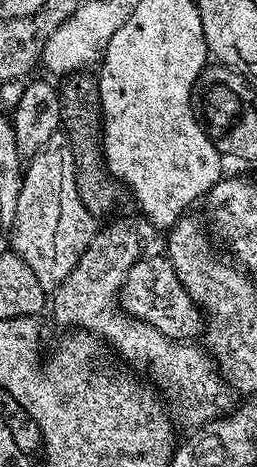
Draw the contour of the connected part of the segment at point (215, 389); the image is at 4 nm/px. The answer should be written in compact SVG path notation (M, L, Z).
M135 217L120 218L117 222L110 223L109 226L101 225L97 229L94 240L88 245L86 252L70 272L70 276L66 276L66 280L62 280L62 284L57 286L51 295L52 318L60 326L72 326L68 328L79 328L81 331L95 335L96 338L107 343L109 347L113 346L132 365L137 365L142 370L148 370L153 378L151 381L162 385L165 395L168 393L174 401L184 402L180 406L180 411L174 414L175 421L179 425L181 422L184 426L192 426L188 428L203 428L216 418L223 418L238 402L232 387L224 381L224 377L217 370L212 355L201 349L199 345L166 337L162 332L158 332L158 328L154 328L137 318L131 318L118 305L120 289L130 272L130 268L134 268L134 264L142 258L159 258L166 250L165 235L157 230L156 225L149 218Z

